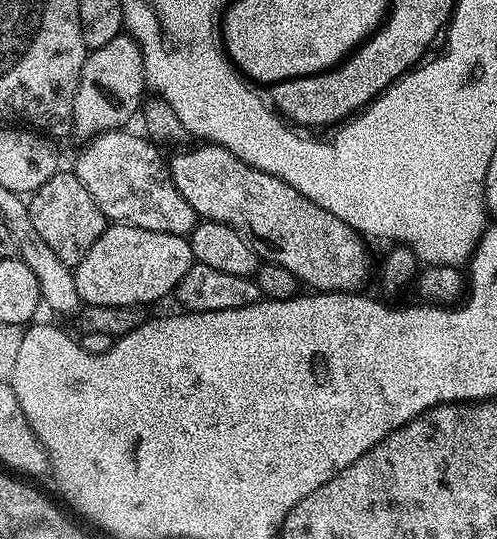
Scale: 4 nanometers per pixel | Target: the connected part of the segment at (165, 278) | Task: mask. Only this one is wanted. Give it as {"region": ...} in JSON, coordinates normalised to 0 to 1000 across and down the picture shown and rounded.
{"region":[[[256,414],[215,419],[185,462],[147,497],[149,527],[167,564],[183,570],[286,570],[332,547],[348,549],[390,484],[376,438],[322,432]]]}

